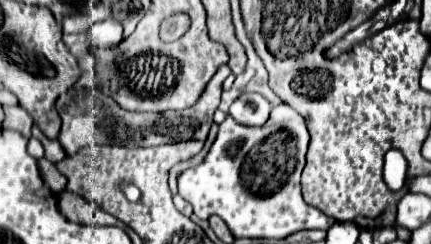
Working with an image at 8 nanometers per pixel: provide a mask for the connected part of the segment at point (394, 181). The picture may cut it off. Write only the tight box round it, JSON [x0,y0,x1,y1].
[384,150,408,192]

